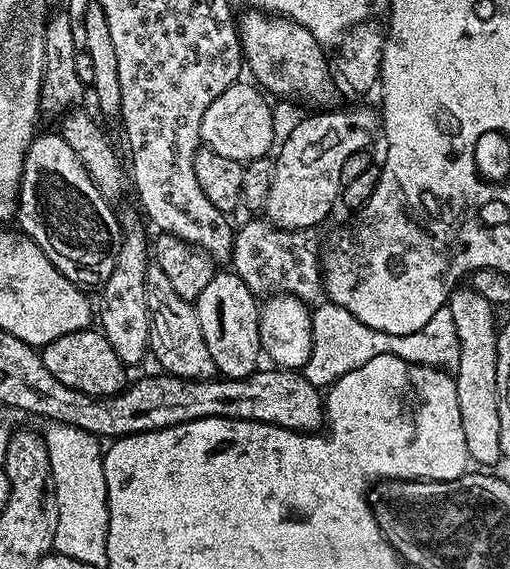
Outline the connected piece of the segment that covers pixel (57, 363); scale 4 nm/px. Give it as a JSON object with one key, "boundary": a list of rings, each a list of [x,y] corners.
{"boundary":[[[98,329],[70,331],[67,335],[56,337],[41,348],[40,354],[52,377],[64,381],[64,385],[74,387],[86,395],[113,395],[121,391],[127,382],[127,368],[122,359],[116,357],[116,349],[112,349],[112,345]]]}

